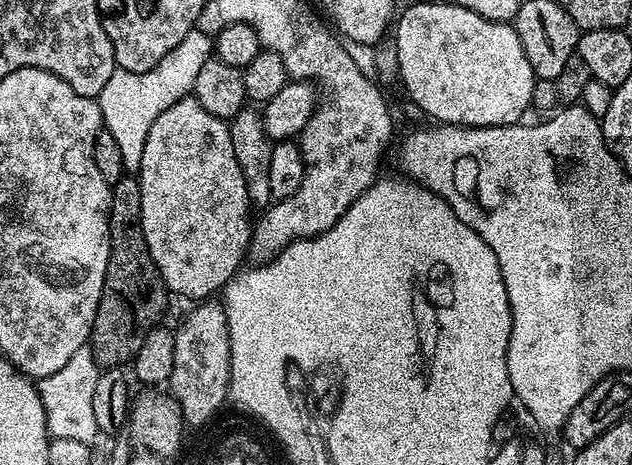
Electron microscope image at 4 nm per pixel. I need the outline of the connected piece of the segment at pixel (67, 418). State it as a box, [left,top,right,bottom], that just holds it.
[38,346,101,444]

